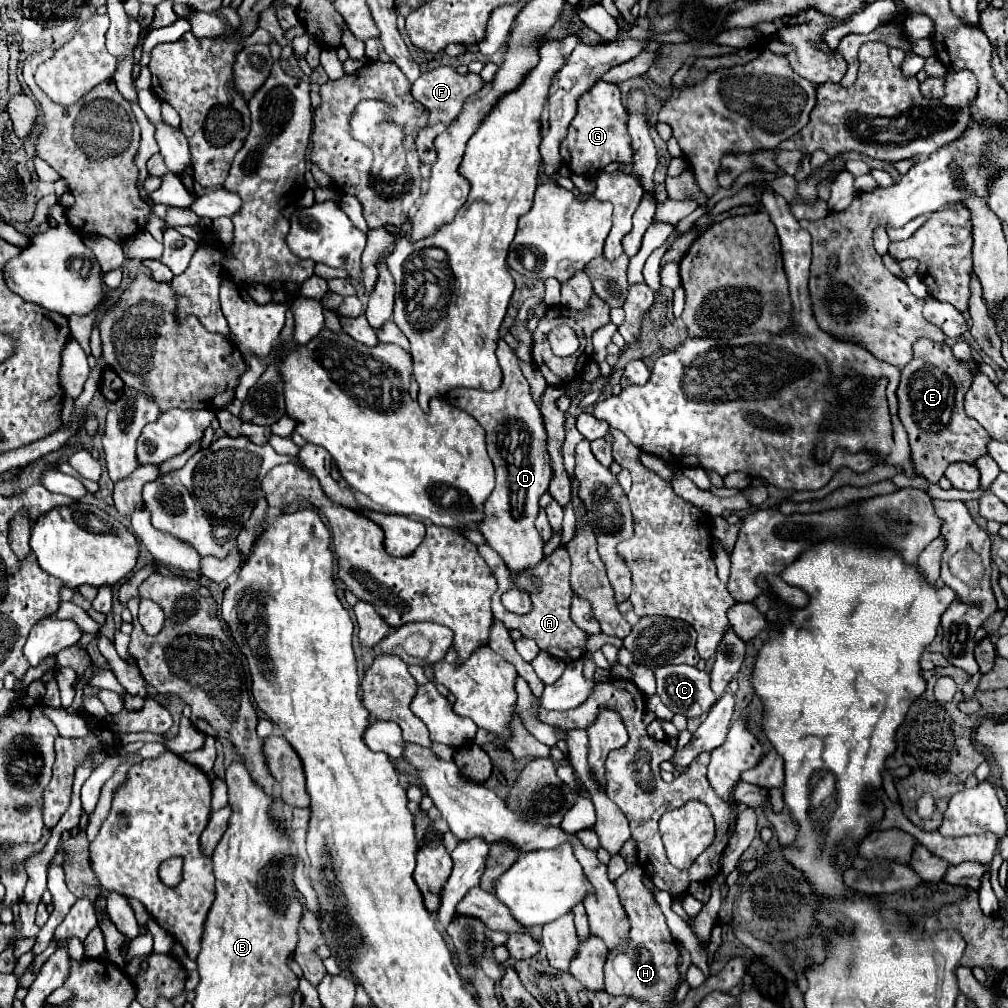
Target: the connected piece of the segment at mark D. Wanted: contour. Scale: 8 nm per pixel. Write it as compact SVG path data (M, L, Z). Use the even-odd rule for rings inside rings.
M500 339L496 357L502 369L502 385L496 391L480 391L458 387L448 391L444 399L464 411L468 411L486 431L488 455L496 469L496 487L492 495L484 503L484 517L476 523L476 529L484 535L486 543L500 553L506 565L518 573L524 569L532 569L544 557L544 541L534 529L534 519L538 515L538 499L548 491L548 483L552 479L552 465L548 463L546 451L546 431L542 425L542 413L530 395L530 385L520 371L520 361L510 349L510 345ZM512 421L514 421L514 437L512 437ZM498 427L508 433L504 441L498 435Z

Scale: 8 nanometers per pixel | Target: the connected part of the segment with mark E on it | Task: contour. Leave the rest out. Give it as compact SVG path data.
M918 339L912 345L914 357L902 367L898 385L900 419L908 431L914 469L930 483L938 483L944 469L954 461L974 463L976 457L986 453L990 435L980 423L964 413L964 395L970 389L976 369L964 369L952 355L946 343Z

